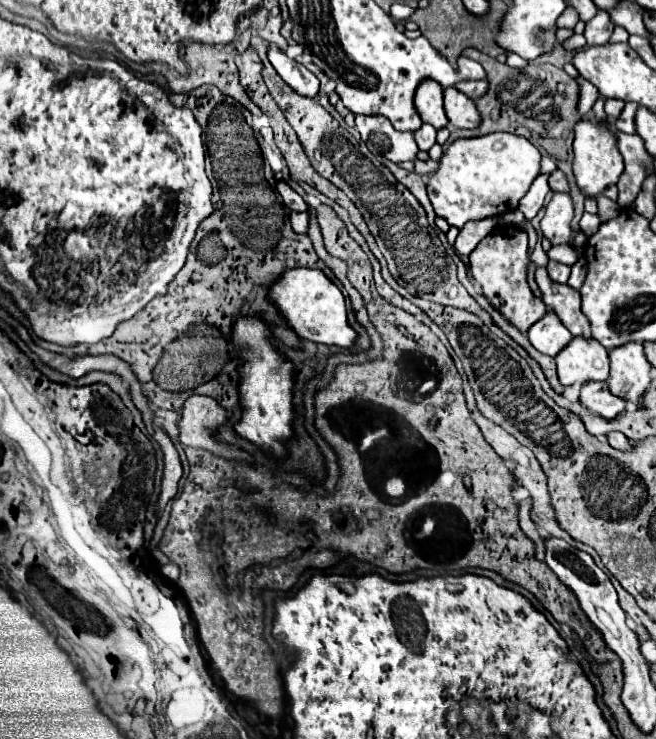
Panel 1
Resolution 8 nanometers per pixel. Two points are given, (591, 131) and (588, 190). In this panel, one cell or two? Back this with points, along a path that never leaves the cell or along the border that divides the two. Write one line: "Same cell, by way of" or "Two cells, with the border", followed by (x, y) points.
Same cell, by way of (583, 142), (590, 188)

